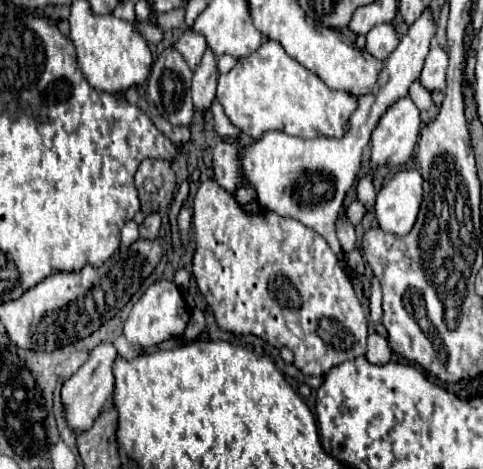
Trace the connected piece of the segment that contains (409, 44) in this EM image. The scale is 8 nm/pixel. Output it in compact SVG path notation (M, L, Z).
M424 11L422 17L412 27L408 27L408 33L400 39L398 47L384 61L384 67L372 91L358 97L358 109L348 119L348 131L342 137L302 139L286 135L282 131L270 131L240 151L244 175L254 185L258 193L258 203L270 211L276 211L278 215L294 217L306 227L318 231L330 243L338 259L342 259L342 247L336 239L334 221L342 211L342 201L348 189L356 181L362 165L362 153L370 143L370 135L384 111L400 97L404 97L408 93L408 87L418 81L432 35L434 21L430 13Z

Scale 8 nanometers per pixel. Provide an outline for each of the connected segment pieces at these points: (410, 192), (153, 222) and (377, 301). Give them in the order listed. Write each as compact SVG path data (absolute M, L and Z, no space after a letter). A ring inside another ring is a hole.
M402 169L378 191L374 211L382 231L406 235L412 229L422 203L422 181L418 169Z
M150 213L144 219L144 223L140 225L140 237L142 239L154 239L154 237L158 237L160 225L162 225L162 217L158 213Z
M372 277L370 281L370 317L374 323L382 319L382 291L376 277Z

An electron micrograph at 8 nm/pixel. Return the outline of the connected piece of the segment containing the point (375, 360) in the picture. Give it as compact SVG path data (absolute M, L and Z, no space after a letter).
M370 333L368 335L368 353L366 353L366 359L372 363L372 365L380 365L380 363L390 363L392 359L392 351L388 347L388 341L378 335L378 333Z

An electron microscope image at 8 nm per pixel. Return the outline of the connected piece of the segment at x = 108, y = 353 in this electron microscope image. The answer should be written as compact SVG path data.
M100 343L98 347L92 349L88 361L62 385L60 397L62 397L62 407L64 407L64 419L68 427L78 433L78 431L88 431L92 423L96 421L96 415L104 409L108 403L112 391L114 391L114 375L112 375L112 363L116 359L116 349L112 343Z

